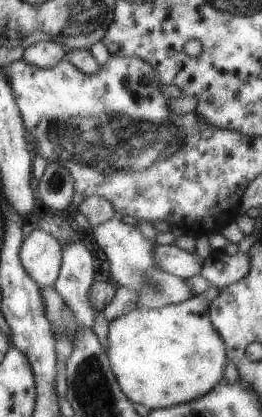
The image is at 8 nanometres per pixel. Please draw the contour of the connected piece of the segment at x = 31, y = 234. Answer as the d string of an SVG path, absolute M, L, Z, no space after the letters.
M33 225L26 228L19 246L19 261L40 287L50 286L58 276L62 245L56 237Z

